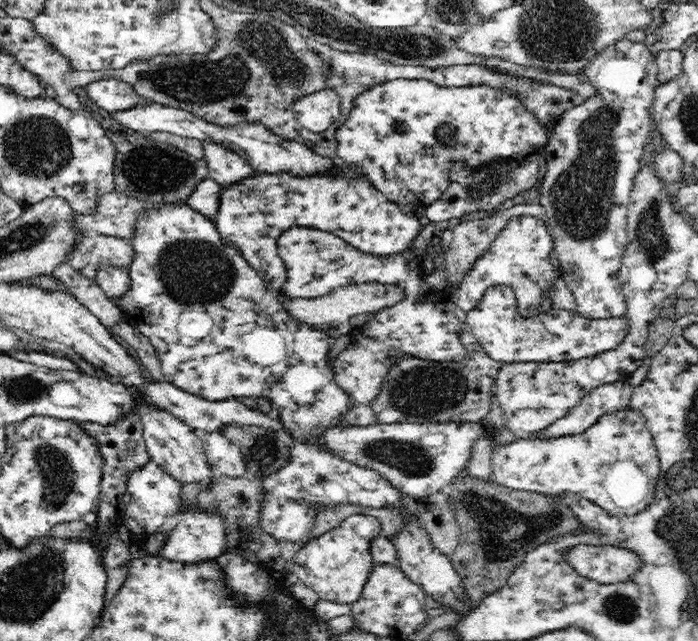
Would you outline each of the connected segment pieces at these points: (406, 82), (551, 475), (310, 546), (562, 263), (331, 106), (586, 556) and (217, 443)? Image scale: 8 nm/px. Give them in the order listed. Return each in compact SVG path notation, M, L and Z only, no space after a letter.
M398 79L377 84L370 88L370 90L365 90L354 97L348 119L339 128L336 128L334 138L337 143L338 161L346 166L348 171L366 177L371 185L381 191L382 194L385 194L391 202L398 203L399 200L402 200L403 202L429 206L434 204L434 202L438 202L445 195L445 192L449 190L449 161L451 159L460 159L460 161L474 165L490 163L493 160L510 159L515 154L525 152L530 146L546 143L548 133L538 126L538 123L534 121L534 117L526 111L526 108L522 106L522 103L514 95L508 95L490 87L444 87L429 80Z
M630 408L602 416L597 424L581 433L563 433L562 436L550 438L535 436L534 433L526 437L515 437L508 444L497 444L493 441L490 464L495 482L501 482L516 490L579 494L614 516L632 515L648 507L654 500L661 473L659 454L652 433L646 426L646 420L639 410Z
M356 513L346 516L338 526L313 538L292 560L290 568L300 581L310 586L322 600L355 603L361 596L376 566L371 554L372 541L382 532L381 518L373 514Z
M625 38L619 40L616 44L605 46L593 59L590 59L589 62L586 63L586 66L584 66L581 72L584 73L584 76L592 83L592 86L596 89L596 94L592 96L592 98L587 98L584 104L566 110L557 122L550 136L550 140L548 144L546 144L546 148L544 148L544 157L548 165L548 171L545 174L544 180L542 180L542 187L539 189L541 194L540 205L544 209L548 224L550 224L549 231L554 235L554 253L557 256L559 267L562 271L562 279L574 293L577 302L575 310L584 316L603 319L610 316L625 316L626 312L626 300L621 285L618 283L617 275L628 244L627 220L629 219L631 192L633 191L638 172L642 170L640 160L642 160L642 156L644 156L643 149L649 140L648 134L650 132L651 122L648 110L652 98L654 98L654 95L658 91L657 86L661 82L657 77L655 56L647 49L647 46L644 43L632 42Z
M320 91L305 96L293 111L298 122L312 132L327 130L339 116L340 97L334 91Z
M578 547L570 554L576 572L604 584L628 580L639 566L634 553L608 547Z
M222 432L206 433L202 437L204 446L219 474L227 477L246 476L246 467L242 453Z

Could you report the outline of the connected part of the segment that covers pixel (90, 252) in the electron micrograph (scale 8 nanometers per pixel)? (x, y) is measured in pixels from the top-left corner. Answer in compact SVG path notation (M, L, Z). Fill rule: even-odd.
M88 234L80 250L69 260L71 267L81 276L98 284L100 270L114 267L123 271L132 268L137 250L132 241L116 237Z

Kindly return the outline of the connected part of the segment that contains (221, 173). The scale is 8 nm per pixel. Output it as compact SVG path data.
M203 143L205 156L210 164L210 176L224 190L242 184L244 180L254 180L258 172L252 169L240 156L236 156L216 144Z

